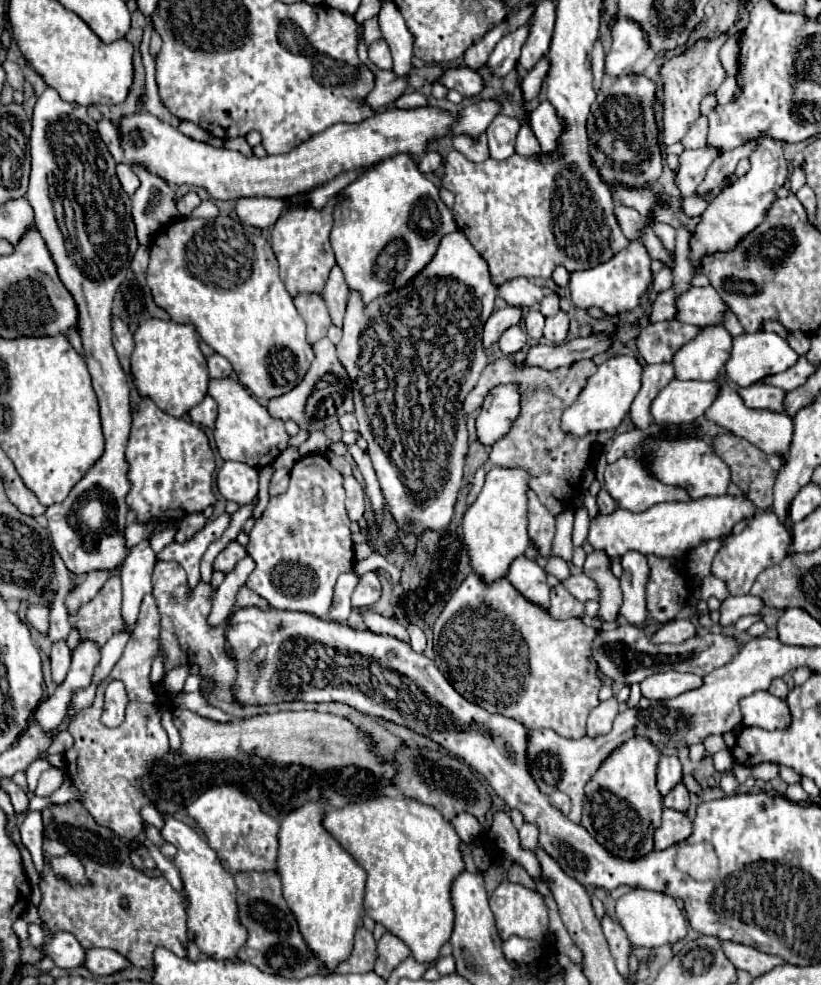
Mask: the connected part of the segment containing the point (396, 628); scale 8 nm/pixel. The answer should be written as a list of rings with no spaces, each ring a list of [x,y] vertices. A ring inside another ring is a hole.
[[[363,611],[363,621],[365,621],[367,629],[371,629],[373,633],[379,633],[379,635],[395,635],[397,639],[409,641],[407,629],[401,623],[393,621],[393,619],[385,619],[385,617],[381,617],[379,613],[373,613],[373,611]]]

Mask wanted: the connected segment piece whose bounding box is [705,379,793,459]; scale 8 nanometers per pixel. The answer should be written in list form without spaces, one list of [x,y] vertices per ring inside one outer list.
[[[721,379],[721,383],[723,383],[723,391],[719,391],[719,399],[715,399],[715,403],[705,411],[705,417],[709,421],[729,429],[737,437],[747,439],[749,443],[753,443],[761,451],[765,451],[769,455],[783,455],[787,459],[789,457],[791,439],[793,439],[793,421],[791,421],[791,417],[787,417],[783,413],[775,413],[775,411],[747,409],[743,399],[737,395],[737,391],[733,387],[729,387],[727,379]]]

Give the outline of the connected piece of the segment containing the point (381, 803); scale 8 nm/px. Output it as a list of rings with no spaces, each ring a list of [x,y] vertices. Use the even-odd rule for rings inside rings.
[[[383,796],[383,799],[369,799],[367,803],[351,803],[351,807],[329,809],[323,819],[325,829],[349,851],[355,861],[367,871],[365,889],[365,913],[377,923],[385,925],[389,933],[397,935],[411,949],[417,963],[433,963],[439,959],[441,947],[453,933],[455,911],[451,903],[451,887],[459,873],[465,871],[461,853],[461,837],[443,815],[425,803],[400,796]]]

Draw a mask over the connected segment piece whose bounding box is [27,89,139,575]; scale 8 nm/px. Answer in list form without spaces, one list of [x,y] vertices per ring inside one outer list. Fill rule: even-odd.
[[[47,89],[41,97],[37,97],[33,109],[33,131],[31,131],[31,179],[27,189],[27,199],[35,211],[35,223],[39,231],[43,231],[43,239],[55,259],[59,277],[65,287],[75,295],[79,307],[79,333],[83,339],[83,347],[87,353],[87,367],[93,377],[93,389],[99,399],[101,409],[101,425],[105,435],[105,453],[103,457],[85,473],[85,477],[71,489],[63,503],[51,505],[45,511],[49,521],[49,533],[53,539],[53,547],[63,559],[65,567],[75,575],[85,575],[91,571],[119,571],[129,555],[127,539],[125,539],[125,517],[127,517],[127,493],[131,489],[131,481],[127,477],[129,463],[125,457],[125,447],[133,423],[131,411],[131,387],[129,375],[125,375],[115,349],[111,345],[111,303],[125,281],[131,259],[139,247],[135,225],[131,217],[131,199],[123,191],[117,173],[115,159],[111,157],[107,145],[103,143],[97,121],[87,115],[87,107],[77,103],[67,103],[59,97],[55,89]]]

